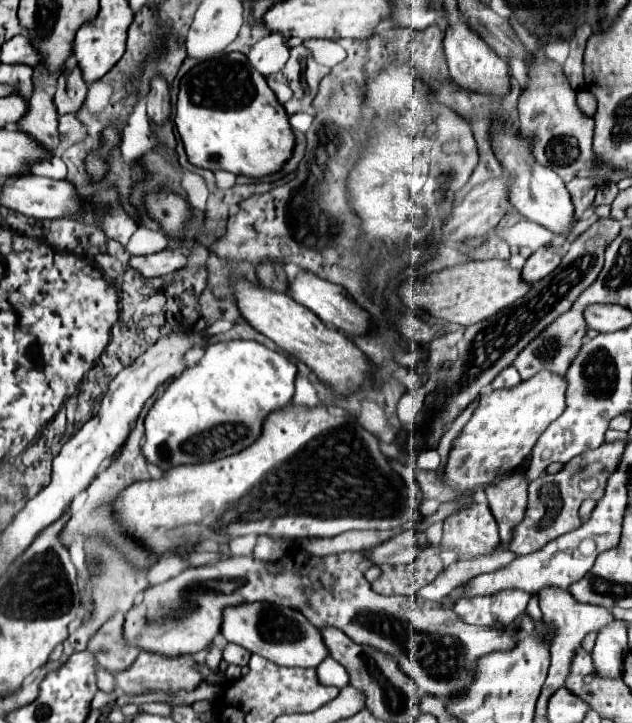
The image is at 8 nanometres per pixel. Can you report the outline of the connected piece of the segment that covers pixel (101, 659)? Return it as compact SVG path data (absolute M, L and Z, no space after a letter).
M114 613L96 633L94 637L88 641L88 651L96 655L96 661L108 669L110 673L118 671L118 669L126 669L130 665L130 661L134 661L134 657L140 653L134 647L126 647L122 643L122 621L124 621L124 613Z

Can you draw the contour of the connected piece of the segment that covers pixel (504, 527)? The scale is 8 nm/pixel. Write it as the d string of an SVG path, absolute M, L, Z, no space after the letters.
M526 463L520 467L520 471L514 477L508 477L494 487L486 487L488 505L492 509L492 515L498 521L498 527L500 527L498 549L508 547L514 525L518 525L526 513L526 489L528 489L528 485L522 485L522 469L526 469Z

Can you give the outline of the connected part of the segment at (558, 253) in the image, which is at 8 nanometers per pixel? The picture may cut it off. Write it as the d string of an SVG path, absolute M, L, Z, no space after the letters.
M550 245L550 247L540 247L534 251L526 265L522 267L522 275L526 281L540 281L546 275L550 275L562 261L562 247L560 245Z

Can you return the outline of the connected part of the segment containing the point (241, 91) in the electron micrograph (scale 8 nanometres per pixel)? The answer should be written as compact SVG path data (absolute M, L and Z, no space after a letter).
M224 53L192 67L180 81L174 123L188 161L210 171L226 169L234 175L264 177L276 173L294 149L284 107L244 53Z

